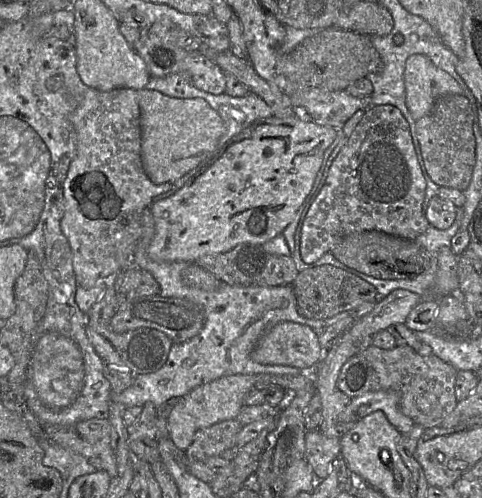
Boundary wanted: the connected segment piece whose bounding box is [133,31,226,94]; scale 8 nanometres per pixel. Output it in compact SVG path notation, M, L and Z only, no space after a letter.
M142 31L142 36L133 47L142 57L147 65L150 76L164 77L174 73L188 73L194 85L205 92L211 94L222 94L225 92L226 79L224 72L210 58L204 56L198 49L186 51L175 45L163 45L157 37L149 37L148 31Z

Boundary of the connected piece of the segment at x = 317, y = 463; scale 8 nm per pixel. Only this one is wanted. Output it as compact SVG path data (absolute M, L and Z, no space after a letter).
M320 429L306 431L305 459L313 468L316 477L324 480L330 473L333 461L341 455L339 439L329 436Z

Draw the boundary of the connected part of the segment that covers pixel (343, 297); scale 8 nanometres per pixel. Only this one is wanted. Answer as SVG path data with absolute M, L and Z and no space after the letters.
M311 265L299 271L292 283L299 312L311 320L337 317L344 312L353 312L365 302L378 298L377 289L367 281L335 265Z

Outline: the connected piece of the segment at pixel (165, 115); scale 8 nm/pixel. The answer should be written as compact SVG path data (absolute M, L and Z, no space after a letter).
M139 90L141 125L141 160L154 184L175 182L185 175L199 176L205 164L220 151L220 138L225 123L203 98L174 98L157 90Z

